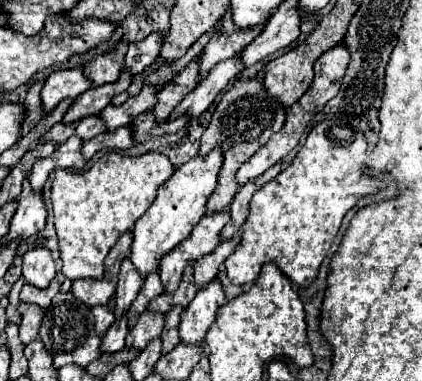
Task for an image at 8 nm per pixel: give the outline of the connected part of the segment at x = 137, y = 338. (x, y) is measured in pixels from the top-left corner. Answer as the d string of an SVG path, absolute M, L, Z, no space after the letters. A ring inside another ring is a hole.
M145 311L137 325L131 329L131 335L129 335L129 347L141 351L145 349L145 345L149 345L153 339L157 339L163 331L163 315L161 313L151 313L151 311Z

